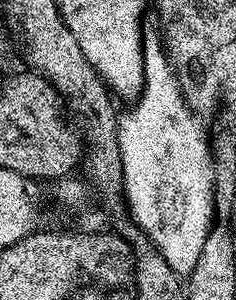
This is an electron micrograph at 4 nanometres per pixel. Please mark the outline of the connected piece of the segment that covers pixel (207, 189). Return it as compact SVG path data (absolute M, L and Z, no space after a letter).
M156 26L144 28L141 36L143 53L143 89L137 96L129 112L117 120L117 140L123 165L124 202L129 202L132 222L136 223L145 235L163 253L167 265L173 272L187 277L195 269L199 255L203 253L203 244L207 242L209 230L215 225L215 208L213 206L213 153L210 144L205 143L201 132L202 120L189 108L179 77L175 73L169 53L165 50L163 36Z

